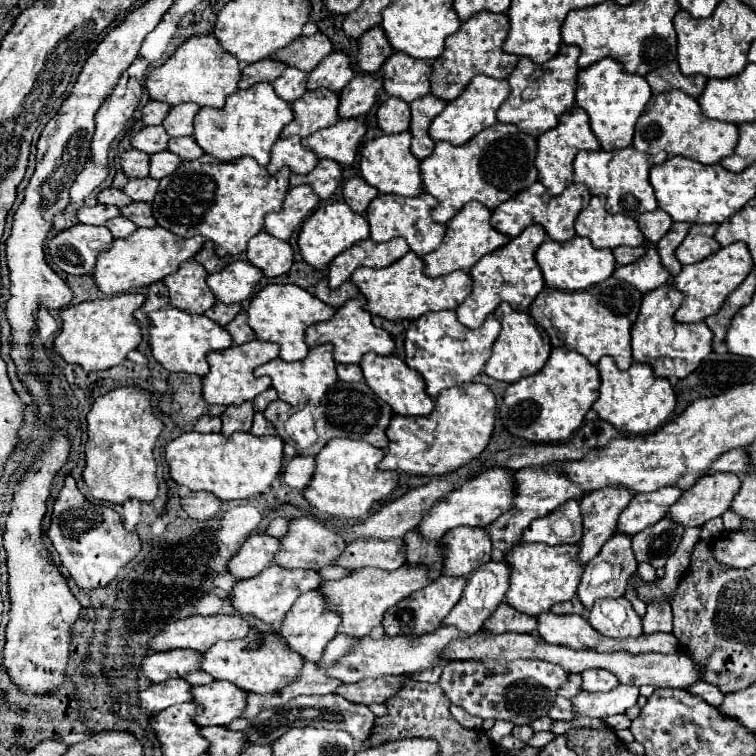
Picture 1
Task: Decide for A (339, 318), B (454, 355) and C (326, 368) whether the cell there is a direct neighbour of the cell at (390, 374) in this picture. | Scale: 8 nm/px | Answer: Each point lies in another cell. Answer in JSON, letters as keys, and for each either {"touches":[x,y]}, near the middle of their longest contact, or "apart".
{"A":{"touches":[376,353]},"B":{"touches":[422,379]},"C":"apart"}

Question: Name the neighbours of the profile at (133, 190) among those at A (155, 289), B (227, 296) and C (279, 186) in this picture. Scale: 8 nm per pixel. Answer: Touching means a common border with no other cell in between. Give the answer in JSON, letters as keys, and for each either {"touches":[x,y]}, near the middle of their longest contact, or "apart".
{"A":"apart","B":"apart","C":{"touches":[155,193]}}

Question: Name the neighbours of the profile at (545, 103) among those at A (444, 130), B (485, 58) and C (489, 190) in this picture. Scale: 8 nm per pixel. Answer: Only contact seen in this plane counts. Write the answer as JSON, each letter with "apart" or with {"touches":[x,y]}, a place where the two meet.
{"A":{"touches":[503,101]},"B":{"touches":[514,68]},"C":{"touches":[518,129]}}

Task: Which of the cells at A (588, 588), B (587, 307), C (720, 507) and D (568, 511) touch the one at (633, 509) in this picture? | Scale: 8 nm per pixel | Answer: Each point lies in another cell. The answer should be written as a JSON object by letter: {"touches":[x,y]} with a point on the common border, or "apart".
{"A":{"touches":[623,534]},"B":"apart","C":{"touches":[673,503]},"D":"apart"}

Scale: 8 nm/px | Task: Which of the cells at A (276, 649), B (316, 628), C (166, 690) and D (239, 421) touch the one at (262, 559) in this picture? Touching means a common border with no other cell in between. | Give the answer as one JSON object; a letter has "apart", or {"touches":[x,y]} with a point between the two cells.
{"A":"apart","B":"apart","C":"apart","D":"apart"}

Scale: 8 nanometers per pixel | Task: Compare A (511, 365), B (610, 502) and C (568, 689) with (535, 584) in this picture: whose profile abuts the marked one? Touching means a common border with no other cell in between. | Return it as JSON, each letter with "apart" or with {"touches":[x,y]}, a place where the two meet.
{"A":"apart","B":{"touches":[576,556]},"C":"apart"}

